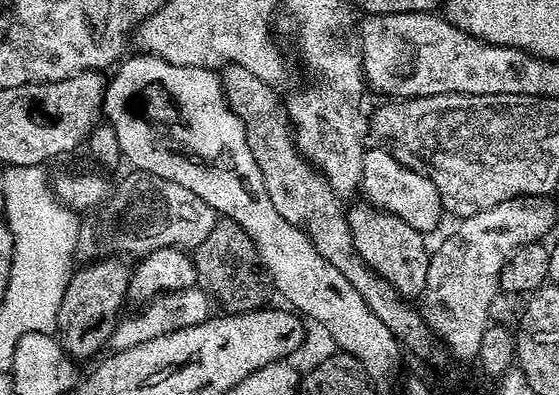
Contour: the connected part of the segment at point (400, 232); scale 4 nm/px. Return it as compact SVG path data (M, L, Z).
M365 200L358 201L353 203L354 207L346 210L355 252L364 260L364 264L368 264L368 268L388 280L388 284L392 284L392 288L396 288L403 298L417 299L423 293L428 275L431 251L428 248L426 250L427 239L416 228L412 228L412 224L404 224L400 216L392 216Z

